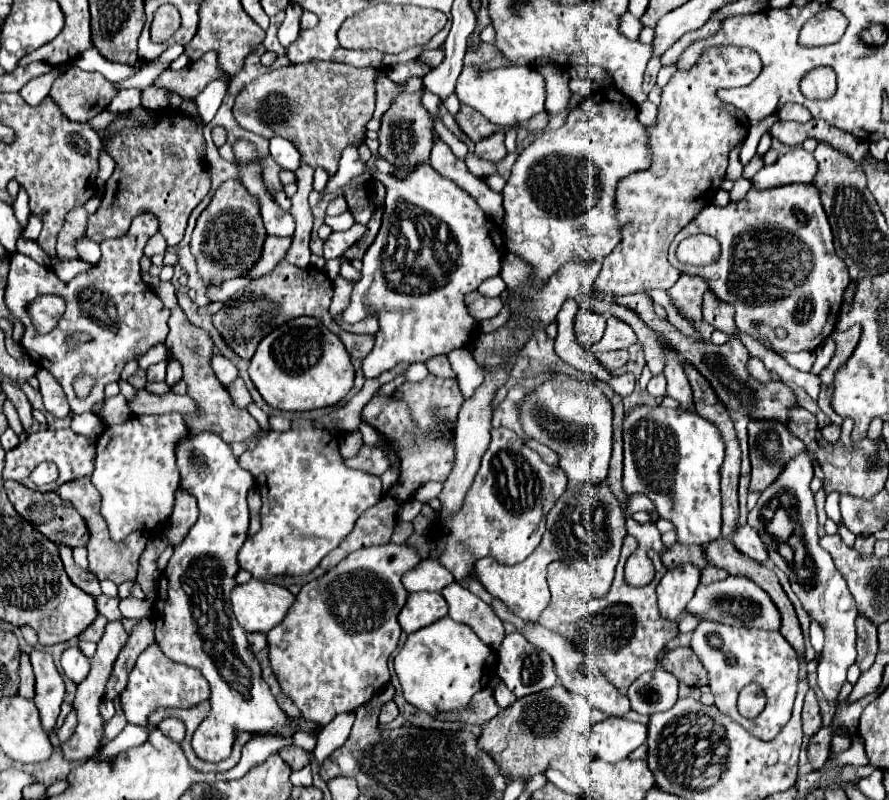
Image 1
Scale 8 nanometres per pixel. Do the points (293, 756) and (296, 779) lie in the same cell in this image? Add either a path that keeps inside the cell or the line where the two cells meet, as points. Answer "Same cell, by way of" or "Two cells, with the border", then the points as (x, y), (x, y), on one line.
Two cells, with the border (292, 771), (302, 770), (305, 766), (310, 765)

